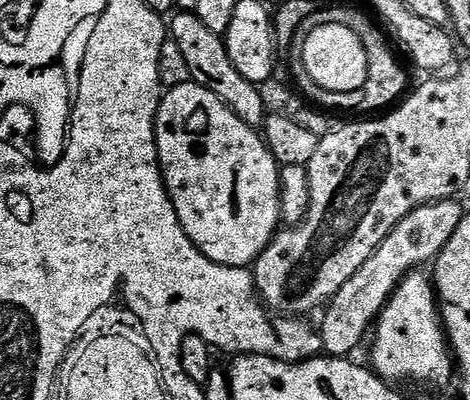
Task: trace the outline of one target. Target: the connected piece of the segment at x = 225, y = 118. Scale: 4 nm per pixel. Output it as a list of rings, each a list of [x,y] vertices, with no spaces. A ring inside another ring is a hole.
[[[192,81],[185,85],[170,88],[160,98],[159,112],[155,118],[155,144],[159,154],[159,167],[163,170],[163,181],[167,184],[167,195],[171,198],[173,209],[177,213],[185,233],[193,241],[193,245],[197,245],[197,249],[201,249],[201,253],[205,253],[205,257],[209,257],[214,263],[220,263],[226,267],[247,267],[254,264],[259,254],[271,244],[272,239],[275,238],[281,227],[279,217],[280,166],[279,162],[273,157],[271,150],[267,148],[267,140],[256,128],[245,125],[245,121],[241,121],[241,117],[237,117],[237,113],[233,113],[233,109],[229,109],[229,105],[225,105],[225,101],[221,101],[221,97],[217,97],[209,89],[205,89],[201,84]]]

